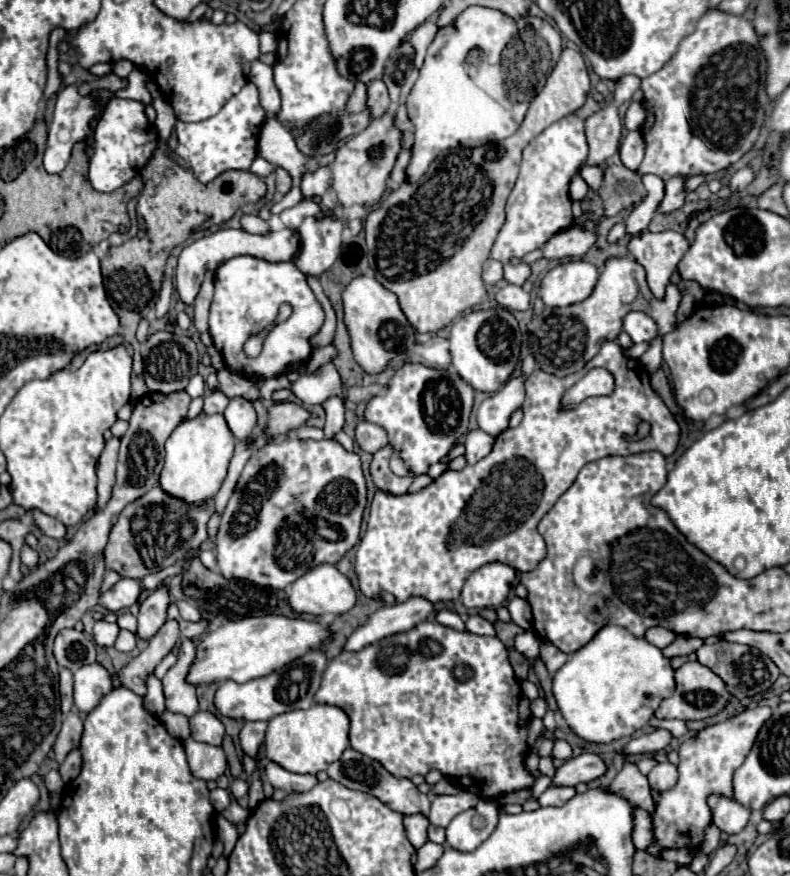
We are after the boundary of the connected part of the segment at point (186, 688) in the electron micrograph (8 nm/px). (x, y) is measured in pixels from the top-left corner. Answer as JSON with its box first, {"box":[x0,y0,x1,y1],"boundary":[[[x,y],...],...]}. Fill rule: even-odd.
{"box":[162,639,198,717],"boundary":[[[182,639],[178,663],[162,679],[164,695],[166,695],[166,709],[178,715],[184,715],[184,717],[192,717],[194,713],[198,713],[196,687],[186,681],[190,667],[194,665],[194,659],[196,659],[194,641]]]}

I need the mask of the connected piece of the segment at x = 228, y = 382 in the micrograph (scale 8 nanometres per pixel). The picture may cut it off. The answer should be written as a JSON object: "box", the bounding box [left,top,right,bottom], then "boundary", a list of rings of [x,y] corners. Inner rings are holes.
{"box":[218,369,260,403],"boundary":[[[222,369],[218,371],[218,381],[220,381],[220,391],[228,397],[228,399],[234,399],[234,397],[242,397],[250,403],[256,403],[260,399],[260,389],[246,381],[244,377],[238,377],[236,373],[230,373],[228,369]]]}

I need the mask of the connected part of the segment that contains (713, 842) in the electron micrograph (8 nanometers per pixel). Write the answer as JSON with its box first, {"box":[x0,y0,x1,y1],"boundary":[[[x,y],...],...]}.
{"box":[702,825,720,853],"boundary":[[[710,825],[710,829],[706,829],[706,845],[702,845],[704,853],[714,853],[718,849],[718,841],[720,841],[720,831],[716,825]]]}

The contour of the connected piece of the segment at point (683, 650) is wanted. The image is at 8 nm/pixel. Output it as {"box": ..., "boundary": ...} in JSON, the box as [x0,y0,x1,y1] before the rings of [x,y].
{"box":[662,635,704,657],"boundary":[[[676,635],[676,639],[662,649],[662,653],[666,657],[684,657],[690,653],[696,653],[700,647],[704,645],[704,639],[700,637],[692,637],[692,635]]]}

